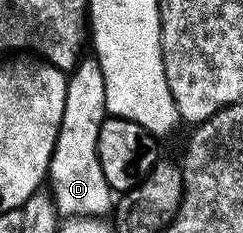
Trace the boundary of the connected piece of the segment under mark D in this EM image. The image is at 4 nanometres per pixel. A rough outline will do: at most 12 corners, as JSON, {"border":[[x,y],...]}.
{"border":[[84,56],[67,80],[47,182],[60,217],[104,217],[96,150],[105,76]]}

